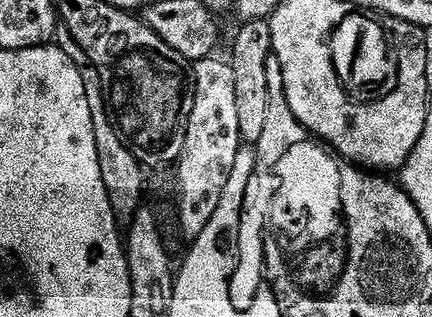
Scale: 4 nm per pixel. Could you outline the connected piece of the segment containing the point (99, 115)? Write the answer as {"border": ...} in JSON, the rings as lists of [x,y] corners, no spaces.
{"border":[[[62,26],[56,27],[54,43],[62,52],[69,54],[69,58],[77,65],[81,78],[85,82],[85,98],[89,98],[89,110],[93,114],[93,134],[97,142],[101,178],[105,182],[105,190],[109,194],[109,202],[113,206],[116,217],[120,221],[129,222],[135,217],[135,213],[139,211],[141,205],[144,203],[144,165],[140,164],[138,158],[132,154],[127,141],[117,131],[112,117],[109,115],[107,95],[103,93],[103,87],[101,86],[101,78],[104,73],[91,65],[89,54],[85,54],[85,50],[81,50],[81,46],[77,46],[77,42],[68,28]]]}

